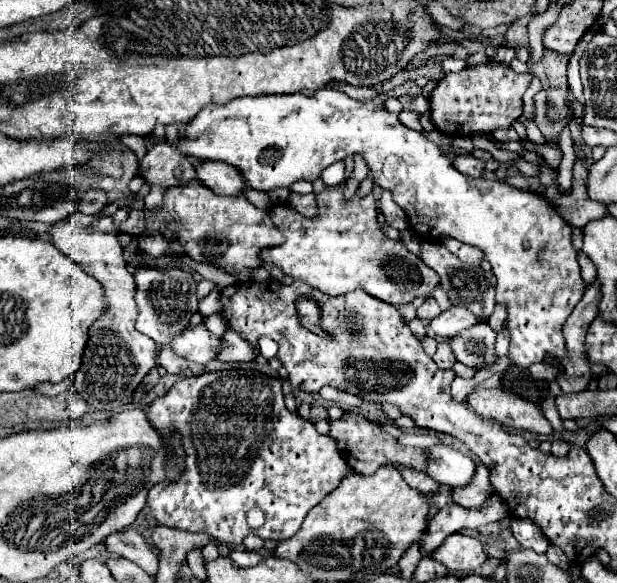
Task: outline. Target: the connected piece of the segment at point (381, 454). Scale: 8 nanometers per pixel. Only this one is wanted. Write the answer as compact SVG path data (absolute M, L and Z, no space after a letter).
M344 413L342 419L330 421L330 437L336 441L346 463L360 475L372 475L382 465L402 465L424 471L424 451L416 447L400 447L392 435L382 431L380 425L370 423L358 413Z

